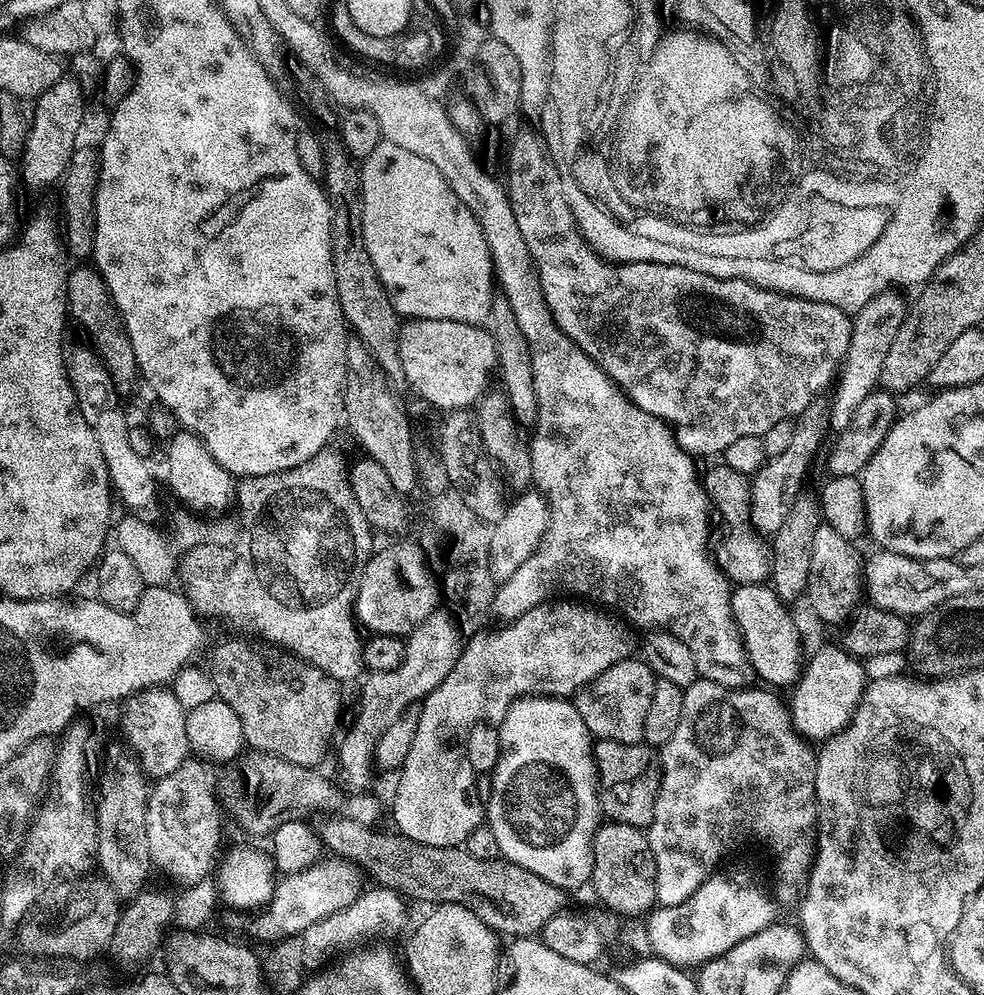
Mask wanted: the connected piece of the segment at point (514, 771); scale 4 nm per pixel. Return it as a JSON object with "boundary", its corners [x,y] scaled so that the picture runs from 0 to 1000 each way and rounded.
{"boundary":[[[535,699],[522,705],[507,733],[508,760],[498,776],[500,793],[494,796],[494,827],[502,834],[509,861],[568,892],[595,891],[602,882],[602,847],[612,817],[602,761],[604,742],[596,734],[591,718],[577,702]]]}

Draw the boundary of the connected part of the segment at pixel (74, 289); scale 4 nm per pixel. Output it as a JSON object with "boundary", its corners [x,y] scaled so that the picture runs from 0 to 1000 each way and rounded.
{"boundary":[[[93,267],[77,268],[69,275],[69,316],[72,325],[77,325],[89,337],[88,345],[112,376],[119,395],[127,396],[126,394],[137,388],[138,382],[140,386],[136,348],[132,348],[132,340],[122,323],[122,316],[114,306],[114,297],[110,294],[110,288],[106,286],[106,280],[102,278],[101,273]]]}

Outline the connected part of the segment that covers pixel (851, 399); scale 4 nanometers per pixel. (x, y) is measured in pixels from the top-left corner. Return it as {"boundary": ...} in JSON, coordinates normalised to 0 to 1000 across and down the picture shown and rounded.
{"boundary":[[[911,291],[892,295],[884,299],[884,304],[880,304],[880,308],[876,308],[876,312],[872,312],[866,318],[864,348],[860,348],[858,364],[843,394],[841,429],[847,435],[852,436],[860,432],[860,428],[864,428],[864,420],[868,420],[868,415],[872,413],[872,408],[880,400],[880,396],[891,393],[900,356],[904,353],[913,332],[917,332],[917,324],[923,318],[924,307],[919,306],[914,296],[918,297]]]}

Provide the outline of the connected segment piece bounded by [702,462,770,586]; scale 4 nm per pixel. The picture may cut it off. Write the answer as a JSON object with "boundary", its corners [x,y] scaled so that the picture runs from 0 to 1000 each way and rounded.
{"boundary":[[[728,464],[724,471],[713,478],[716,497],[720,498],[723,510],[732,518],[736,526],[736,540],[732,548],[726,551],[726,562],[732,574],[740,580],[745,588],[774,587],[783,579],[783,551],[777,540],[764,530],[762,521],[761,479],[750,476],[750,472],[742,472],[735,464]]]}

